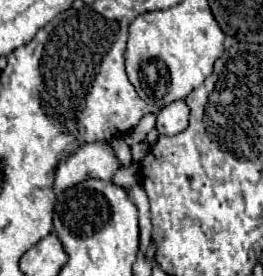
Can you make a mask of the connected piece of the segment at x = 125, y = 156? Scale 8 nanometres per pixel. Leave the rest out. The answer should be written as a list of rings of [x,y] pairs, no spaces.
[[[115,137],[111,139],[111,144],[113,142],[117,142],[119,144],[119,150],[117,150],[117,158],[119,158],[119,162],[121,162],[121,166],[129,166],[133,160],[131,160],[131,150],[129,150],[129,146],[125,144],[125,140],[122,137]]]

